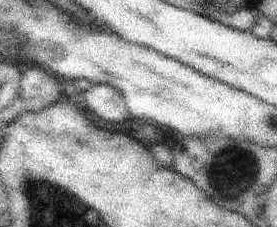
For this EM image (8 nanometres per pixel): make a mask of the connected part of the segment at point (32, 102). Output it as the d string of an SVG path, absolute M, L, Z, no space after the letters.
M25 67L22 69L21 97L24 109L30 112L40 112L42 108L48 108L58 104L61 99L63 87L59 85L59 77L51 77L50 72L43 68Z

